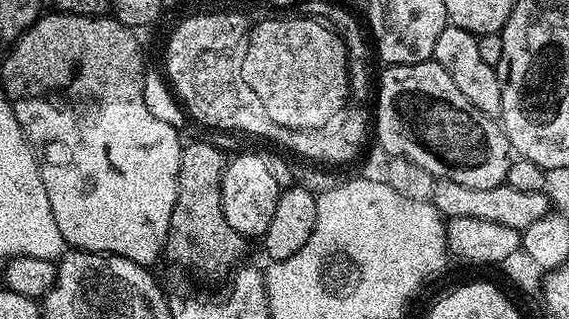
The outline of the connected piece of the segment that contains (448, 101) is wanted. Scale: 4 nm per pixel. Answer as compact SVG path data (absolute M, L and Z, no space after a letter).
M430 59L414 65L390 65L381 77L381 90L377 93L377 117L375 113L375 137L382 150L392 156L407 159L412 165L426 169L436 179L451 179L463 183L463 187L495 187L505 184L509 170L511 150L505 130L494 118L483 115L475 103L463 96L455 87L451 75Z

